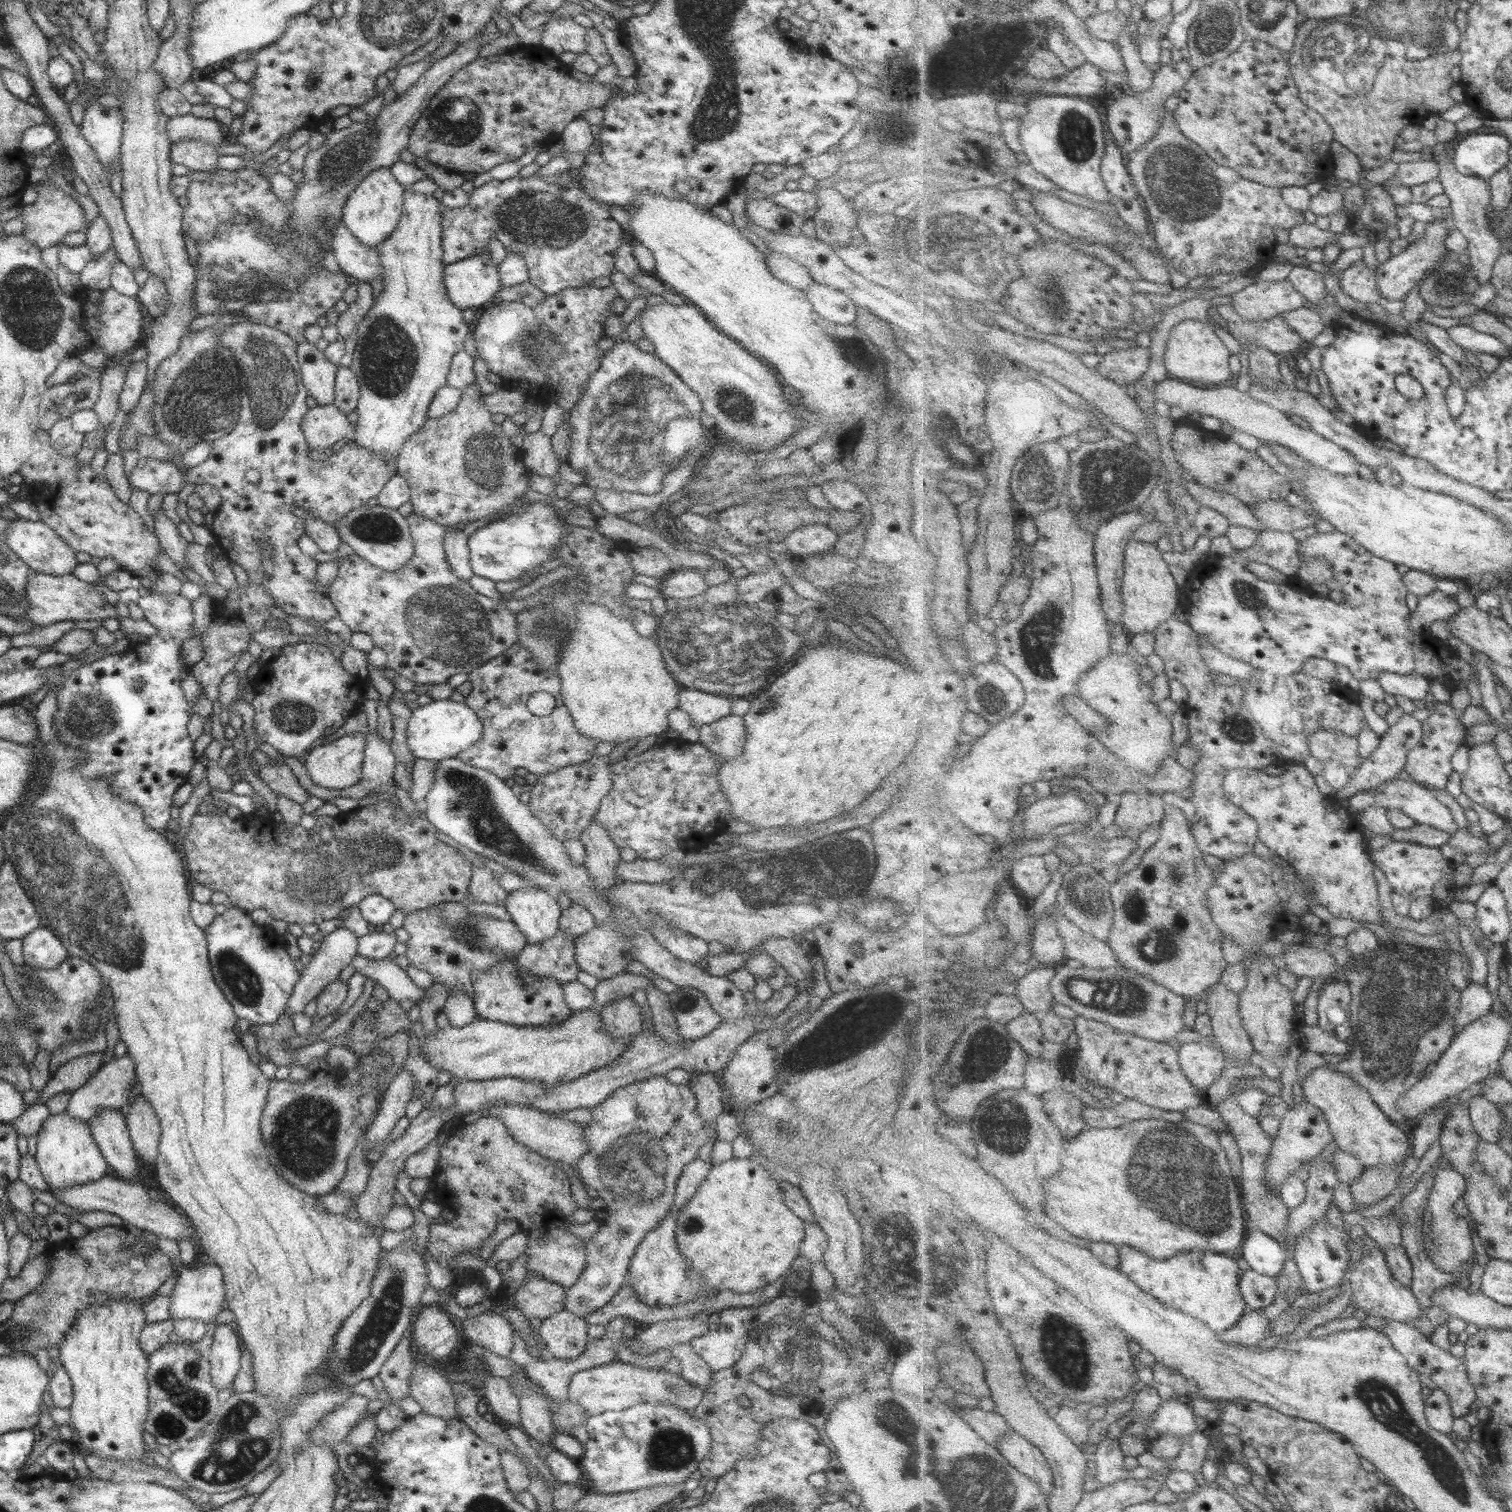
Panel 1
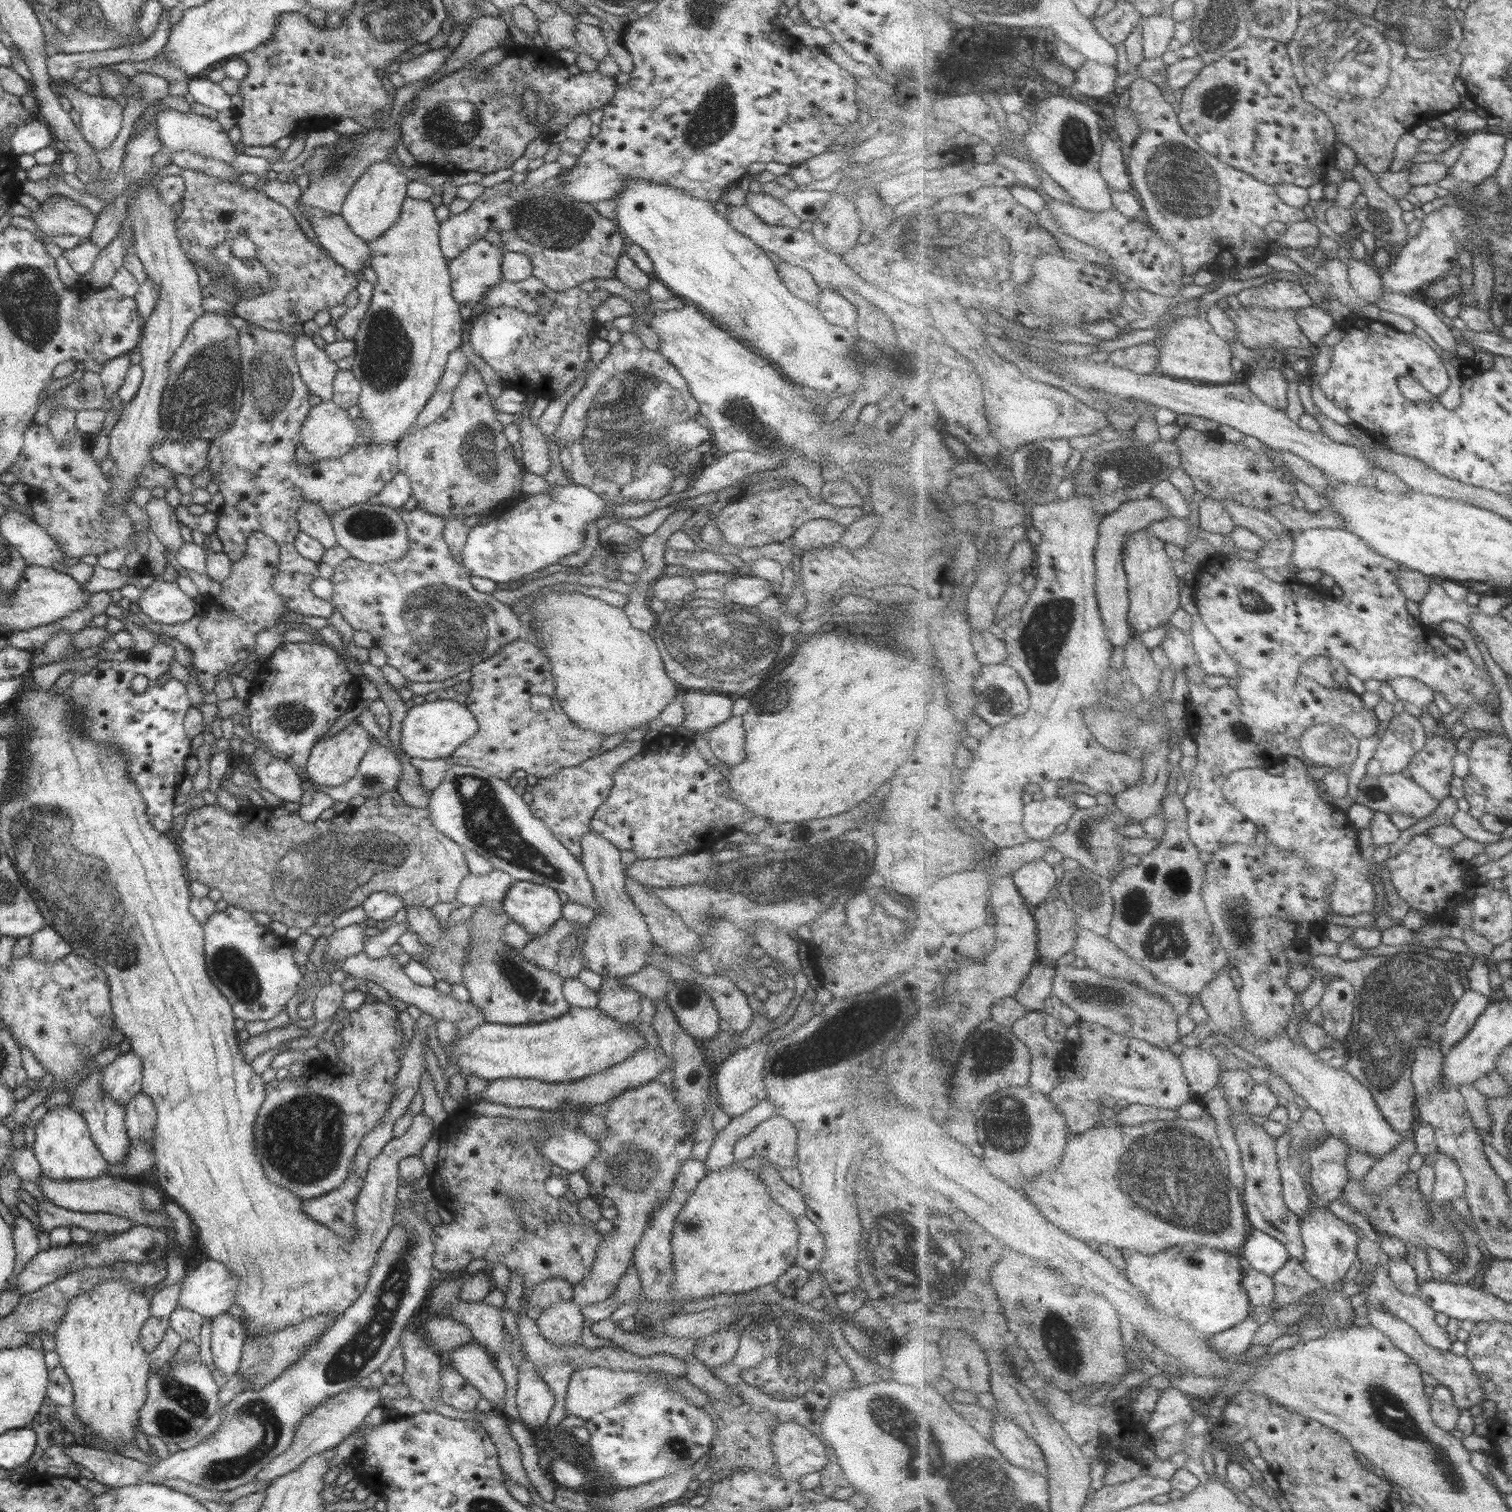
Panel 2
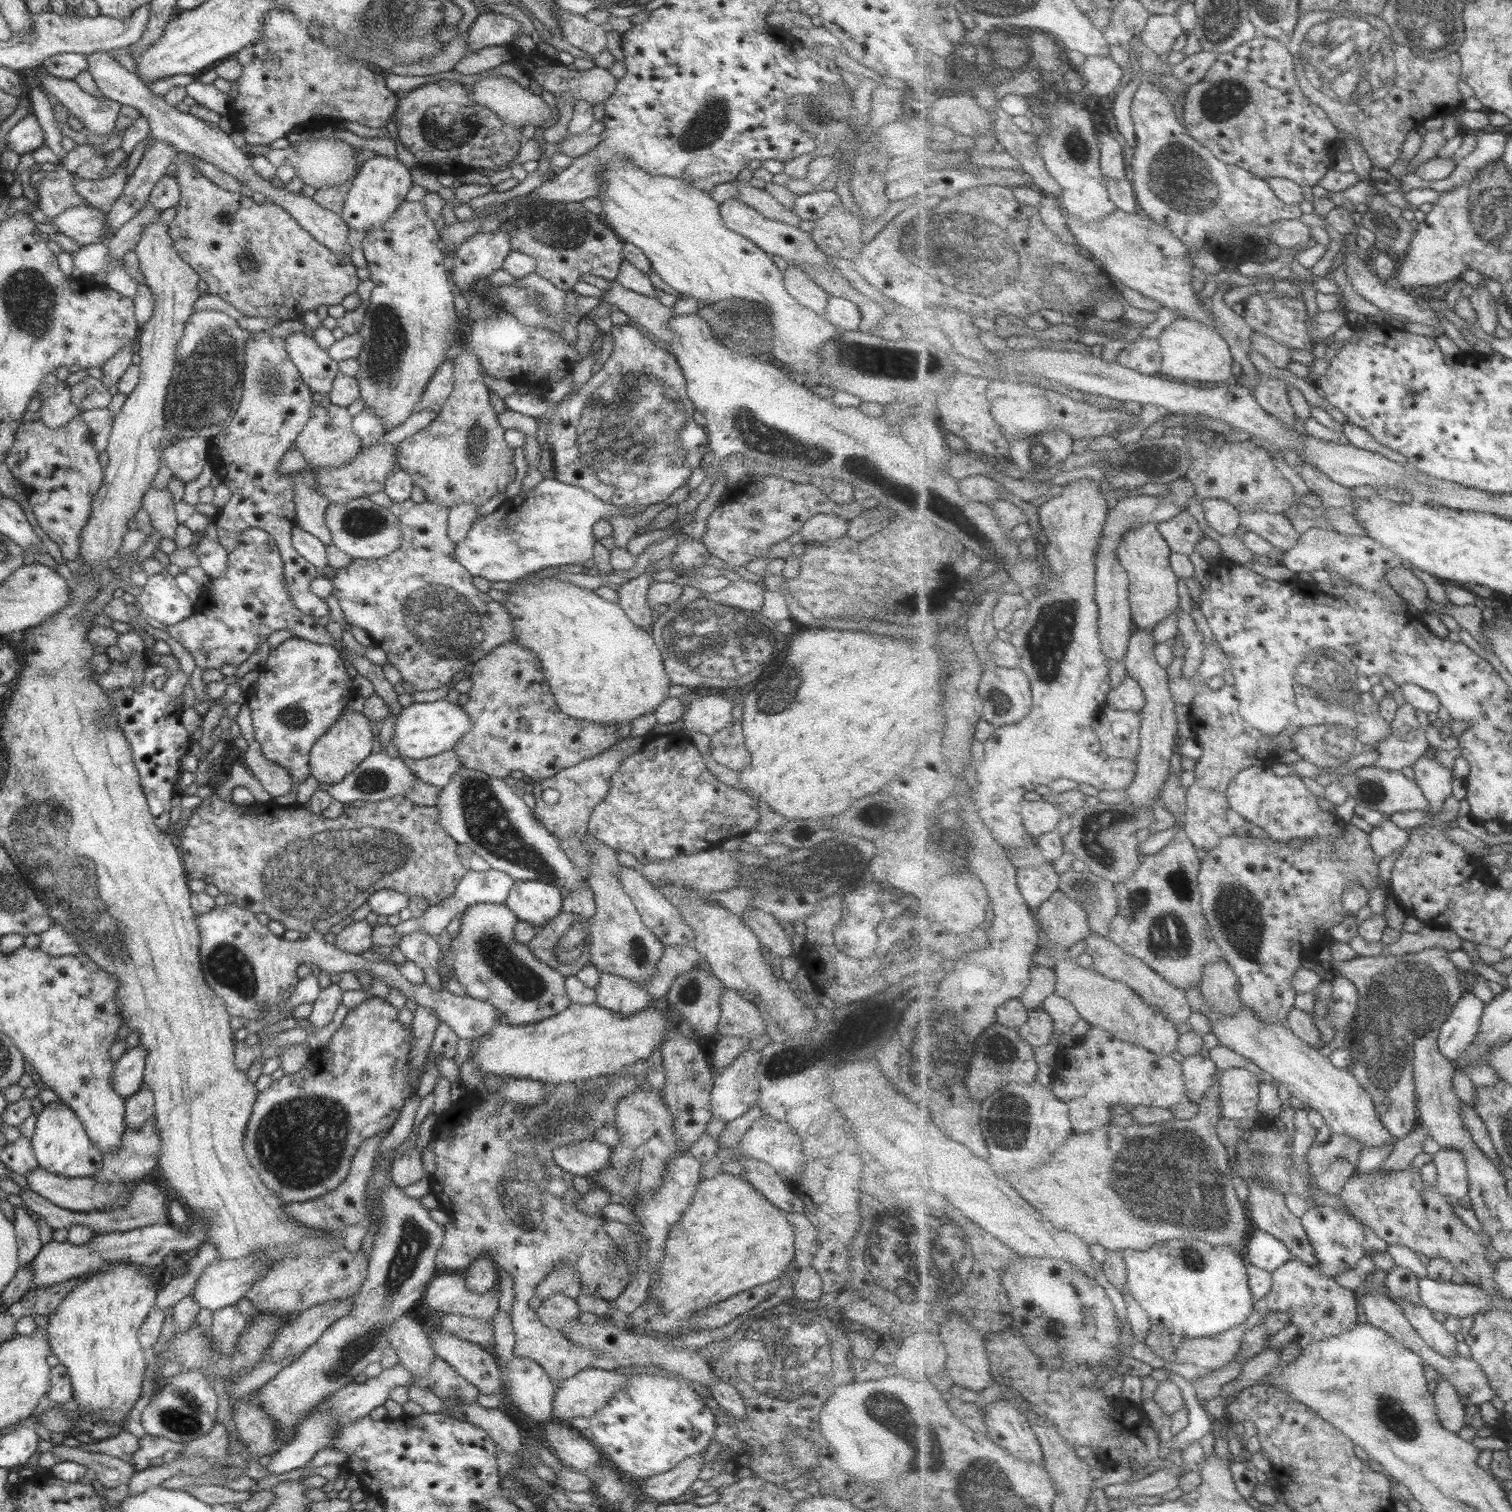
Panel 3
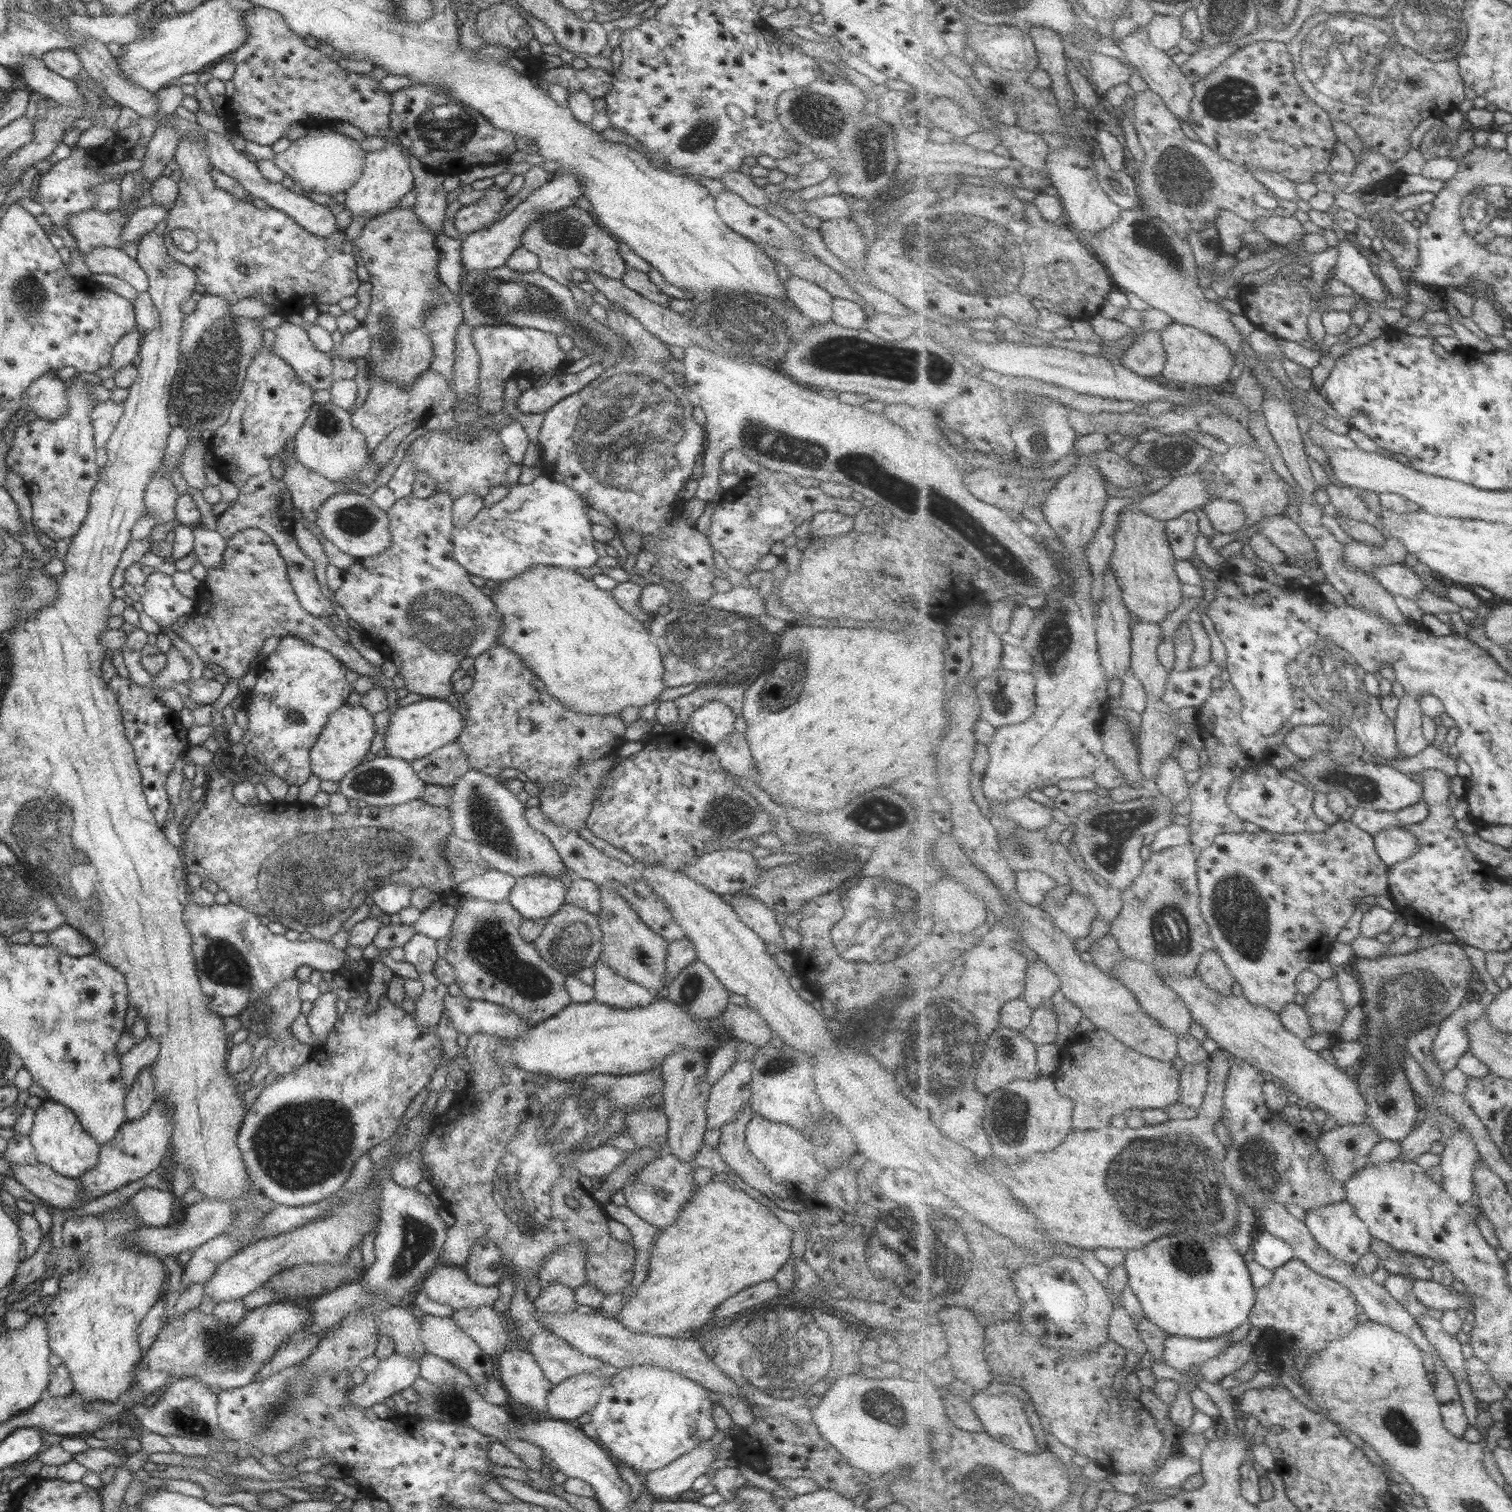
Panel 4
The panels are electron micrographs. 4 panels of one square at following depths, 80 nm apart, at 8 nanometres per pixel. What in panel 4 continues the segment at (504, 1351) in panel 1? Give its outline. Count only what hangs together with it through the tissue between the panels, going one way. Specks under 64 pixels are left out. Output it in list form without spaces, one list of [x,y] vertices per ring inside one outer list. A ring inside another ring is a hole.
[[[444,1264],[435,1266],[422,1280],[421,1285],[430,1299],[448,1304],[454,1311],[493,1306],[493,1302],[501,1295],[498,1284],[476,1284],[470,1280],[464,1268]]]

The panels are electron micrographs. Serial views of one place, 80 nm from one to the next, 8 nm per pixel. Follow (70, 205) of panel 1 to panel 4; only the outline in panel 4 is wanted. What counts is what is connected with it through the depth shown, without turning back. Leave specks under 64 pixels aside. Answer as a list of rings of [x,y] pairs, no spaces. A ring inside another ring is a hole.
[[[95,208],[73,214],[64,225],[77,241],[83,256],[99,246],[123,248],[120,235],[129,223],[129,216],[120,211],[100,212]]]

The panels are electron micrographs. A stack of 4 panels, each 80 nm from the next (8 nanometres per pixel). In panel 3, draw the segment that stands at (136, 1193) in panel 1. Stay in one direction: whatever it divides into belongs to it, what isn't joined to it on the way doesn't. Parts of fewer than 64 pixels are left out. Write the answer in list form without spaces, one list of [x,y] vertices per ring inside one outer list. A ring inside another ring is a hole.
[[[40,1166],[31,1170],[25,1177],[32,1192],[36,1192],[36,1194],[42,1196],[42,1198],[46,1198],[46,1200],[49,1200],[52,1204],[64,1210],[72,1210],[74,1212],[88,1213],[103,1208],[104,1206],[112,1206],[110,1210],[117,1209],[127,1203],[130,1194],[132,1196],[132,1191],[129,1191],[128,1184],[117,1184],[115,1182],[114,1184],[102,1185],[90,1177],[68,1178],[56,1176]]]

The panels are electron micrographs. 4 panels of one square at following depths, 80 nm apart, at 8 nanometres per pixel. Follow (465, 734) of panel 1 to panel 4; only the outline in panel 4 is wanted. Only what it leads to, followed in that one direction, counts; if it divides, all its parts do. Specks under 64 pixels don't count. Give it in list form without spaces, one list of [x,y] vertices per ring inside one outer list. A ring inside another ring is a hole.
[[[422,699],[409,706],[394,710],[389,719],[385,734],[385,749],[387,756],[400,758],[411,763],[413,760],[430,754],[458,738],[464,728],[462,715],[449,704],[448,701],[438,699]]]

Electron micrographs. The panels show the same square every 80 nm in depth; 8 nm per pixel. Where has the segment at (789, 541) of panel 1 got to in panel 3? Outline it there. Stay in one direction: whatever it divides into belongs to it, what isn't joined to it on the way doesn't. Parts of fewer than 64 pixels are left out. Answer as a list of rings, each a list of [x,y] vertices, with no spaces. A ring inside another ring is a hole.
[[[816,514],[809,518],[799,530],[802,542],[823,543],[824,541],[846,536],[850,520],[834,514]]]

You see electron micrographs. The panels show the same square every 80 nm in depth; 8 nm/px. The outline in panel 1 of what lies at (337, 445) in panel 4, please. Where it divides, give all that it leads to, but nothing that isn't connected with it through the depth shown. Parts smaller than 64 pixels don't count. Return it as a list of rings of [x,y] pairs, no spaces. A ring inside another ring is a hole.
[[[333,402],[308,409],[301,429],[312,451],[316,450],[324,456],[340,440],[353,442],[355,427],[348,423],[346,415]]]

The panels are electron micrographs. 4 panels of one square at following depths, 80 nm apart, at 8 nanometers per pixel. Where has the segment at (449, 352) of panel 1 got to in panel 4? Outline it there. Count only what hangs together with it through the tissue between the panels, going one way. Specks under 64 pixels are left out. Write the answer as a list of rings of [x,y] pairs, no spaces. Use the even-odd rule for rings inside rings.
[[[413,206],[399,211],[388,210],[366,221],[363,227],[355,244],[360,249],[361,261],[370,274],[369,283],[373,286],[369,313],[363,322],[371,336],[370,352],[365,357],[370,364],[369,386],[374,383],[394,383],[407,387],[420,373],[429,370],[433,351],[430,335],[423,325],[423,320],[425,312],[437,303],[437,288],[442,284],[437,272],[439,250],[435,247],[436,237],[419,221]]]

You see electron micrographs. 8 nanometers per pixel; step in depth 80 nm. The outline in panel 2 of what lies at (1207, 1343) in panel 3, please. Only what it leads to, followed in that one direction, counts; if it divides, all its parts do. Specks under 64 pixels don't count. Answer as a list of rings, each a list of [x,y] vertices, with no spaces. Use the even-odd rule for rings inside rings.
[[[1250,1315],[1245,1322],[1238,1324],[1237,1327],[1213,1335],[1211,1346],[1218,1352],[1223,1352],[1224,1355],[1245,1354],[1255,1350],[1254,1338],[1256,1338],[1258,1330],[1260,1330],[1260,1324]]]

